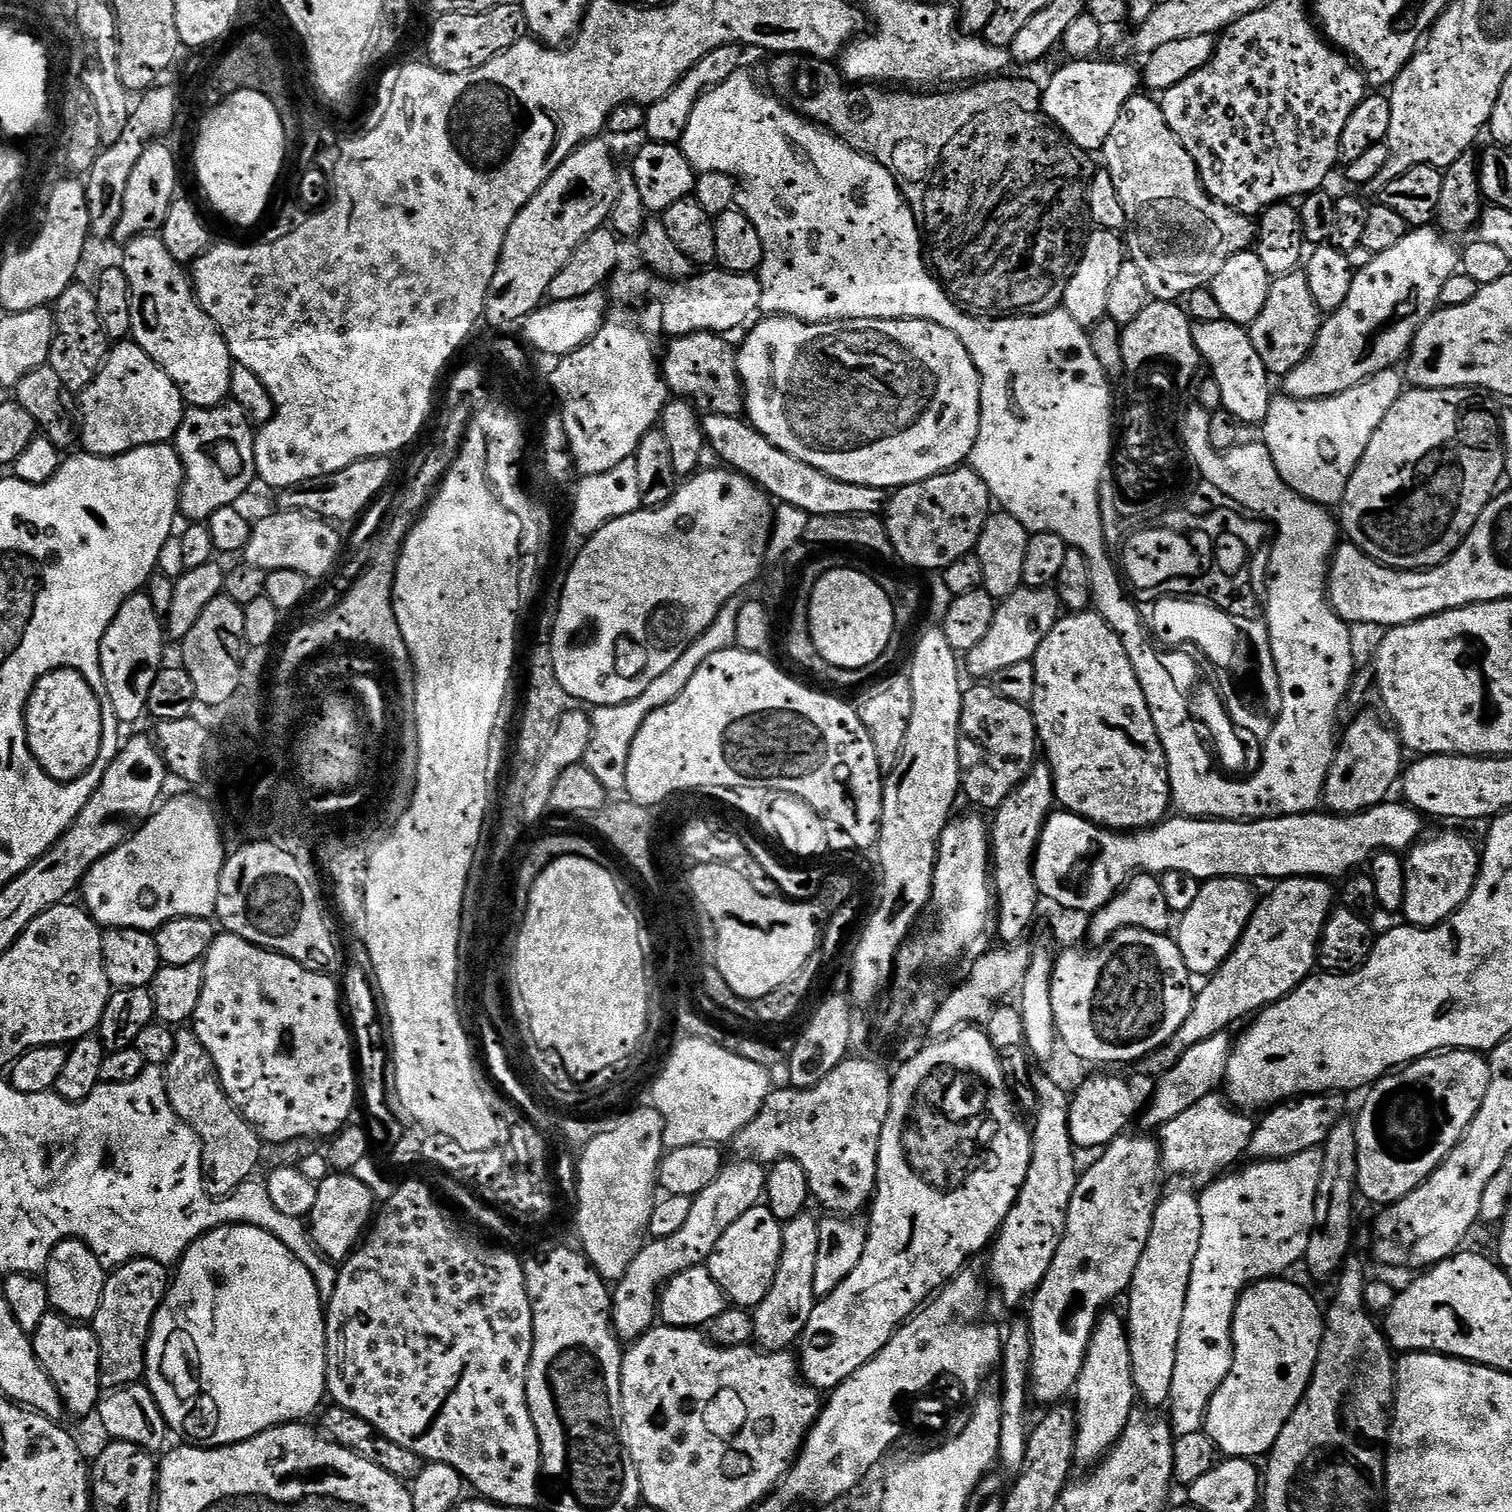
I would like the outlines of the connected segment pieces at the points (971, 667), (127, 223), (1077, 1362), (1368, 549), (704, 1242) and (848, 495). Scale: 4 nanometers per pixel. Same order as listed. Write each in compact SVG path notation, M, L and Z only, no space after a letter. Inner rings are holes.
M1021 586L1013 596L999 601L994 614L994 622L990 626L986 638L982 638L982 642L978 642L978 646L974 646L974 650L966 653L967 675L969 672L970 675L976 676L972 678L990 678L994 674L998 674L998 670L1002 670L1005 666L1014 666L1017 662L1032 660L1042 638L1046 638L1046 634L1050 634L1050 630L1056 625L1056 621L1060 619L1061 615L1060 599L1052 588Z
M164 142L150 144L138 158L138 166L134 166L134 174L130 174L130 183L126 185L126 198L122 198L122 218L116 227L115 239L127 242L136 236L159 233L161 226L166 222L166 214L170 214L170 206L177 199L176 192L176 156L164 145Z
M1125 1134L1117 1140L1111 1140L1108 1147L1099 1153L1100 1156L1088 1169L1079 1173L1074 1194L1070 1198L1070 1206L1066 1214L1066 1230L1062 1242L1058 1246L1058 1254L1054 1254L1054 1262L1050 1262L1050 1270L1046 1278L1030 1297L1032 1304L1032 1379L1030 1396L1043 1406L1059 1404L1073 1395L1076 1383L1080 1380L1082 1366L1086 1362L1088 1347L1100 1321L1104 1308L1111 1300L1116 1300L1127 1293L1132 1285L1134 1270L1138 1270L1138 1258L1142 1258L1142 1250L1146 1250L1146 1238L1150 1238L1150 1230L1154 1222L1156 1205L1160 1203L1162 1187L1162 1165L1160 1162L1160 1146L1155 1139L1148 1136L1132 1136Z
M1409 387L1390 406L1386 418L1382 418L1382 423L1378 425L1378 430L1374 430L1374 438L1370 438L1370 446L1366 446L1366 454L1358 462L1354 474L1349 478L1348 485L1344 491L1344 496L1338 505L1338 524L1349 541L1361 548L1370 558L1374 558L1379 564L1386 565L1387 568L1398 568L1401 570L1423 570L1434 568L1447 560L1455 552L1474 526L1482 514L1482 510L1496 495L1501 487L1500 480L1505 479L1504 475L1504 446L1502 443L1502 429L1500 427L1500 416L1492 413L1484 405L1483 395L1477 394L1471 388L1414 388Z
M740 1158L735 1162L737 1164L732 1164L732 1162L725 1163L719 1178L714 1182L710 1182L710 1186L706 1186L706 1190L702 1190L702 1194L694 1197L692 1209L690 1210L690 1219L686 1221L685 1225L677 1233L672 1234L669 1238L645 1243L643 1250L639 1252L637 1258L634 1258L634 1262L626 1270L626 1274L622 1274L622 1278L615 1281L614 1287L610 1292L612 1298L612 1326L621 1341L634 1342L638 1337L644 1336L657 1321L659 1296L663 1291L664 1285L681 1273L682 1270L699 1267L707 1263L710 1254L713 1253L714 1246L718 1244L718 1239L722 1238L726 1230L734 1222L738 1222L738 1218L742 1218L742 1214L746 1214L746 1210L757 1207L761 1203L764 1196L764 1181L766 1179L765 1165L751 1158Z
M714 414L705 415L702 423L711 455L713 452L721 465L752 480L773 501L797 507L809 516L880 516L886 507L885 489L830 478L830 474L802 462L802 458L778 450L747 419Z

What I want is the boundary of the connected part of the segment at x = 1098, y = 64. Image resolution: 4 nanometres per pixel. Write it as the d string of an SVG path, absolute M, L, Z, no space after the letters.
M1089 58L1073 59L1065 68L1060 68L1052 76L1052 81L1042 88L1042 107L1044 115L1067 134L1083 152L1099 153L1103 149L1106 138L1110 138L1110 130L1114 130L1114 122L1118 122L1118 114L1130 97L1137 95L1142 84L1142 72L1139 67L1131 68L1128 64L1115 64L1112 60Z

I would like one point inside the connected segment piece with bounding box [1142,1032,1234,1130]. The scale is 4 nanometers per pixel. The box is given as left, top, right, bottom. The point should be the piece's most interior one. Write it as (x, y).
(1195, 1075)

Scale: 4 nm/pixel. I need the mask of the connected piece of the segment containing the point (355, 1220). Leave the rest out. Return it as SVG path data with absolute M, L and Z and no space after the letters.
M329 1174L316 1186L314 1210L310 1217L312 1240L327 1260L343 1262L361 1243L374 1219L372 1191L351 1174Z

